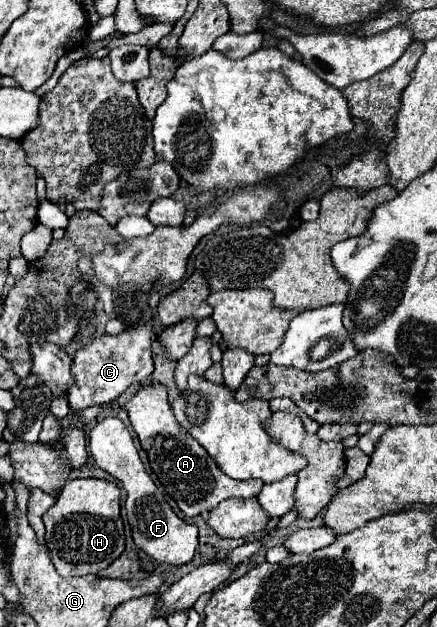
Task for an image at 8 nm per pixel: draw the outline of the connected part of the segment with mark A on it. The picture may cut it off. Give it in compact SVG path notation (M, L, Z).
M162 385L142 387L132 397L132 401L126 403L126 409L128 409L132 429L136 431L140 445L148 453L152 471L156 473L156 477L160 479L168 495L178 503L180 511L186 517L196 517L196 515L206 515L224 499L256 497L264 483L260 479L240 481L224 475L214 463L214 459L200 447L200 443L176 423L166 395L168 393Z

